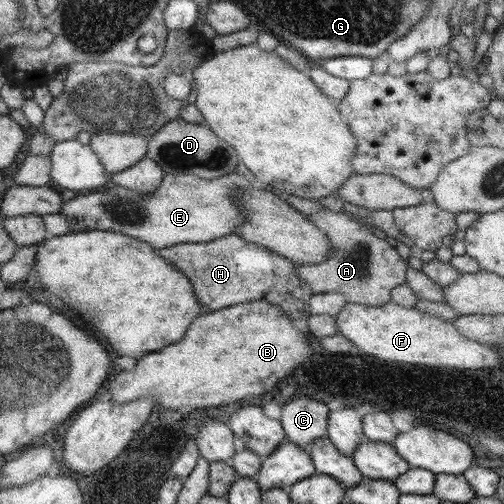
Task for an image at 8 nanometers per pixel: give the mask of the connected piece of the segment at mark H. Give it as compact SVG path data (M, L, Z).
M235 233L209 242L186 242L157 249L157 255L175 265L188 278L195 299L207 311L263 299L281 307L291 320L305 319L310 314L309 302L314 294L307 282L300 280L295 273L295 265L287 258L247 242Z

